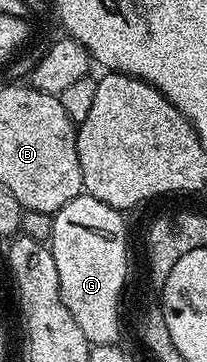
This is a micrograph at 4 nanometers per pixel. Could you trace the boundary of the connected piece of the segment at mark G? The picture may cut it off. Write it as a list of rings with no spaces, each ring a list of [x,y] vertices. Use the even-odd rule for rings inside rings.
[[[81,193],[52,216],[50,246],[54,265],[58,265],[58,285],[70,317],[78,321],[78,329],[86,333],[89,344],[116,343],[120,335],[120,294],[128,279],[128,231],[125,216],[90,194]]]

